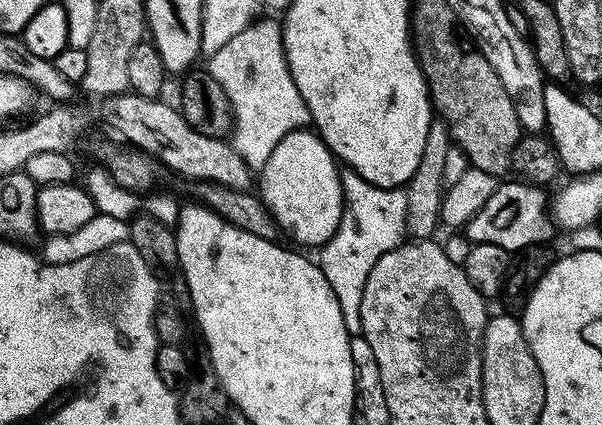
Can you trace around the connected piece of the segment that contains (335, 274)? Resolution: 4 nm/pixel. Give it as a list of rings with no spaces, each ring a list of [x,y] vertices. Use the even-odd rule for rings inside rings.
[[[348,167],[341,169],[341,186],[345,192],[345,210],[335,235],[328,243],[320,246],[319,264],[331,291],[335,291],[339,299],[345,326],[357,331],[361,328],[359,307],[363,303],[363,287],[371,267],[375,267],[383,254],[406,240],[407,195],[401,187],[384,189],[367,183],[367,179]]]

